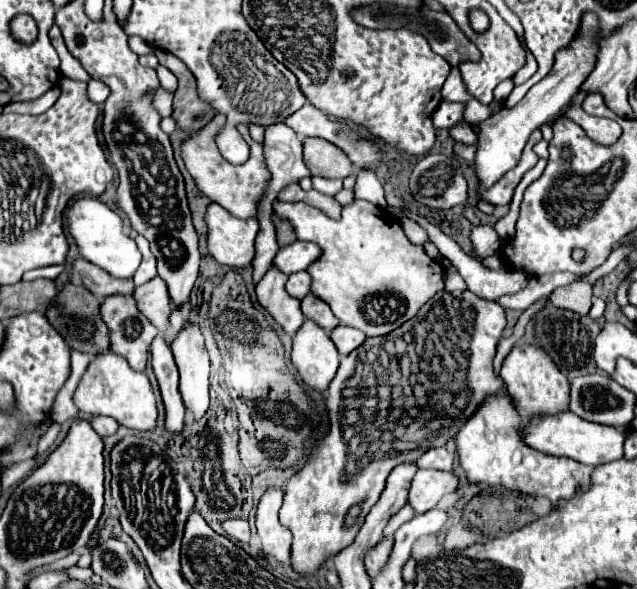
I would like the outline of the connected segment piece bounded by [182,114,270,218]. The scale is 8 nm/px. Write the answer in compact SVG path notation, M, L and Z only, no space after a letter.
M218 114L208 126L204 126L200 132L196 132L192 138L188 138L182 144L182 158L184 158L186 170L196 180L200 192L206 194L212 202L220 204L222 208L226 208L230 214L234 214L238 218L254 218L258 214L258 202L262 200L262 196L268 188L268 182L270 182L270 172L268 172L266 160L264 160L264 146L262 146L262 142L256 142L250 138L246 124L240 124L238 132L244 136L244 140L250 146L250 158L244 164L234 166L222 158L222 154L216 146L216 140L214 140L216 134L222 130L222 126L224 126L224 118L222 118L222 114Z

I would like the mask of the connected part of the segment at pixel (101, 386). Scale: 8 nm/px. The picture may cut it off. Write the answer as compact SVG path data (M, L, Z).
M114 352L100 354L90 362L74 394L74 404L80 408L80 412L86 412L90 416L112 416L122 426L138 432L152 432L158 420L156 398L148 376L132 370L128 362Z

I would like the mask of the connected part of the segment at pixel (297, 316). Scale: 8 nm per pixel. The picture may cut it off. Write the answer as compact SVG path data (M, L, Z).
M272 266L264 274L264 278L256 284L256 296L258 296L258 302L272 314L274 320L288 334L294 334L302 326L304 314L300 310L300 300L292 298L284 290L286 280L288 280L288 274L278 272L276 266Z

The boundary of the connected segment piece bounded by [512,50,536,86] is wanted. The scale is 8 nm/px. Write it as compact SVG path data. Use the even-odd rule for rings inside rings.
M526 50L526 66L522 66L514 76L512 76L512 82L514 82L514 86L518 86L518 84L524 84L532 74L536 72L536 60L534 60L534 56Z

